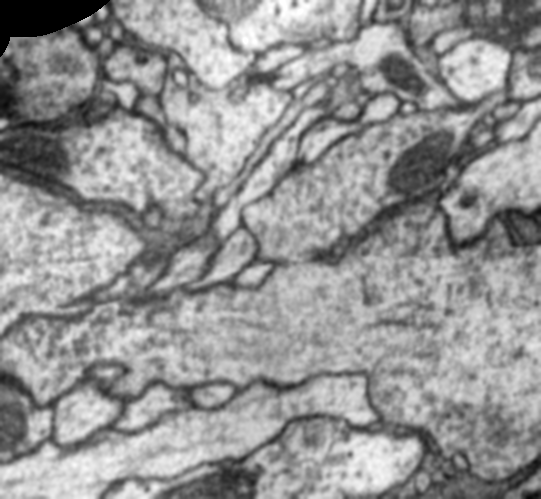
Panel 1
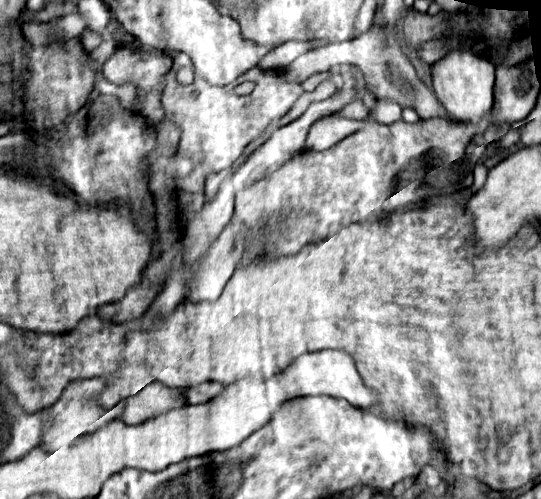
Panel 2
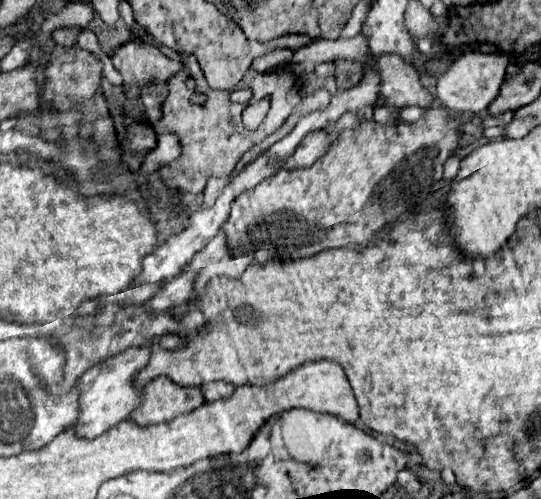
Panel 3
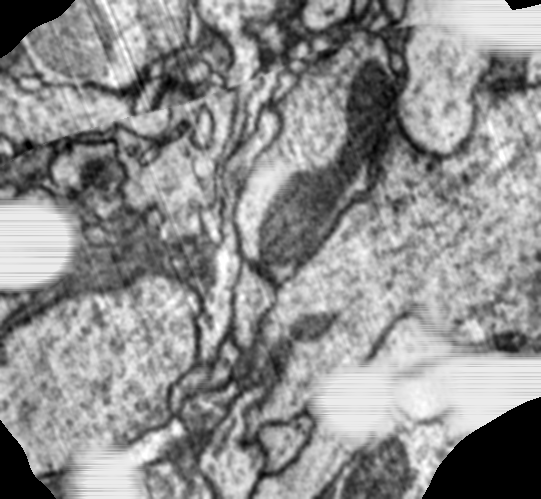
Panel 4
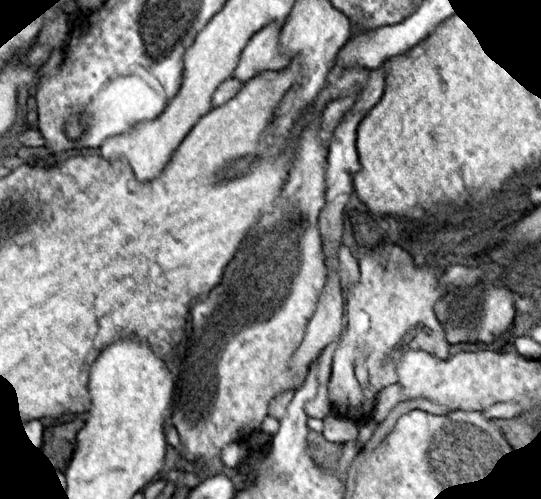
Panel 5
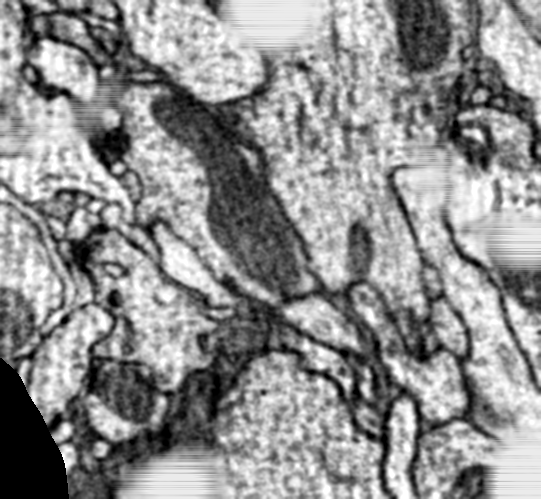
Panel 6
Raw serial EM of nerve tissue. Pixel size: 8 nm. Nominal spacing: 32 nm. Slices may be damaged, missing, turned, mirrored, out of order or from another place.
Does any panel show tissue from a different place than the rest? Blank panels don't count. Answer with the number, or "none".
none

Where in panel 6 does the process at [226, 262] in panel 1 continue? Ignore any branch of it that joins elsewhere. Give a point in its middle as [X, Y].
[314, 313]

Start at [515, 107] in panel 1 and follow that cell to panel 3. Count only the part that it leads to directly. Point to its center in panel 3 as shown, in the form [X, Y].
[503, 119]

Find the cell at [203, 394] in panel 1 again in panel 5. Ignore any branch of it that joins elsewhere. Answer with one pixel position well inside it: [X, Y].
[228, 89]

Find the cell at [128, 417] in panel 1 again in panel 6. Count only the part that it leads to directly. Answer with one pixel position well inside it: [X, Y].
[444, 328]

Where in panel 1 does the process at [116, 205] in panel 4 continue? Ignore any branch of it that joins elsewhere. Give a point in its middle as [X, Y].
[146, 69]

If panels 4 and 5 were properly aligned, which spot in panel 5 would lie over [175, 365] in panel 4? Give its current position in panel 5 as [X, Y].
[377, 122]

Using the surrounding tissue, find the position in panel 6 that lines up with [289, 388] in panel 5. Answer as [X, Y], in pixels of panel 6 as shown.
[139, 200]

